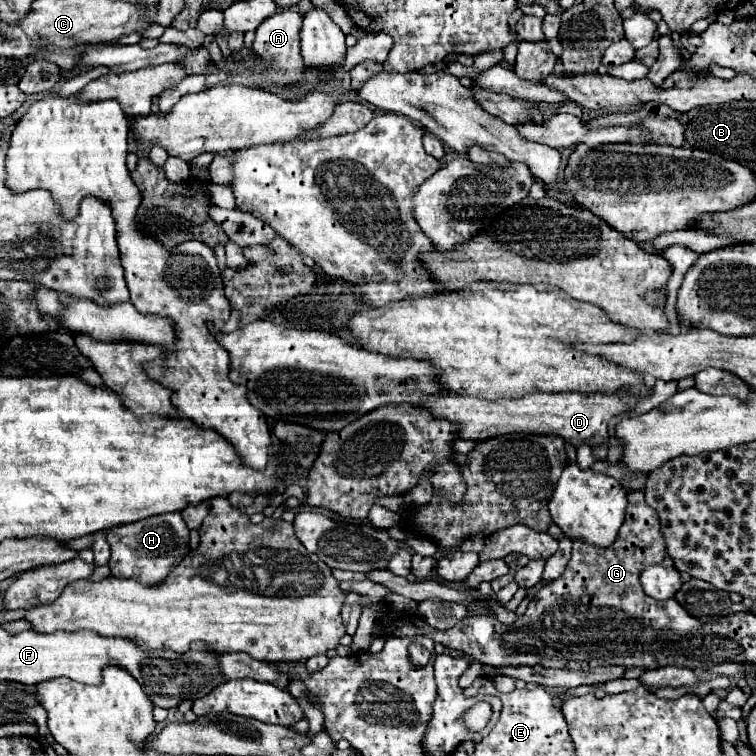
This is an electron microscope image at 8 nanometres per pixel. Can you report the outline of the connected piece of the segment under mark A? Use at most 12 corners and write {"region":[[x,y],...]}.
{"region":[[277,9],[259,27],[253,55],[273,59],[267,83],[303,77],[301,15]]}

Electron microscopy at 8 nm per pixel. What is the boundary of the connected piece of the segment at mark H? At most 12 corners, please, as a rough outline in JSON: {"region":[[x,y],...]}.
{"region":[[177,511],[111,527],[111,575],[161,583],[189,553]]}

